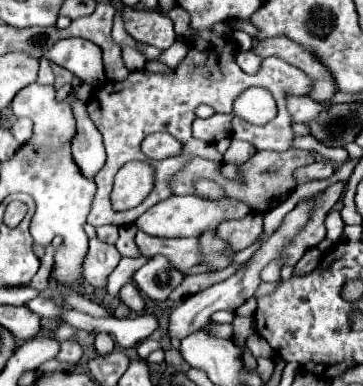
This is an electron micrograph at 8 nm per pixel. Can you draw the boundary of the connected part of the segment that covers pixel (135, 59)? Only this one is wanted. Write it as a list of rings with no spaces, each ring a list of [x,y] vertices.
[[[131,47],[122,48],[122,60],[129,71],[143,70],[146,63],[145,56]]]

